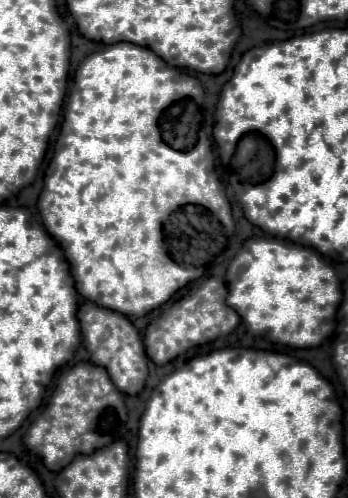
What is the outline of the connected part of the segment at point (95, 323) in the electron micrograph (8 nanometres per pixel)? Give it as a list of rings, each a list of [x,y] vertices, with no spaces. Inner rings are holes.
[[[86,302],[80,306],[78,320],[82,326],[86,348],[90,352],[90,360],[108,370],[118,390],[126,394],[138,394],[140,388],[144,388],[144,382],[148,378],[148,356],[136,326],[124,314],[96,306],[94,302]],[[100,346],[108,346],[108,348],[100,348]]]

